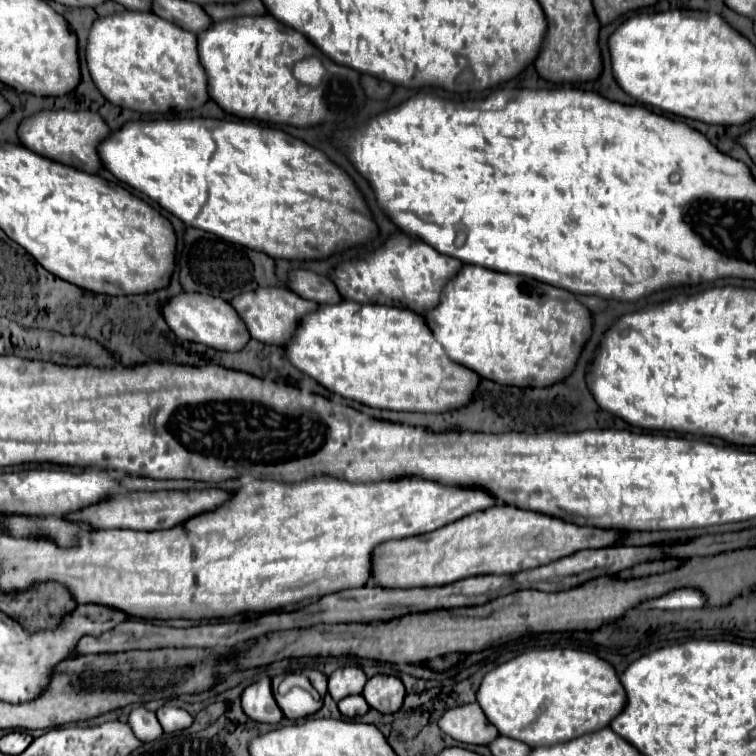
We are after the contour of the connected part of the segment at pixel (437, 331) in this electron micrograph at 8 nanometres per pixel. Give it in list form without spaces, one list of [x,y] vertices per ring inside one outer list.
[[[464,264],[454,278],[444,286],[440,302],[422,314],[432,330],[436,342],[444,348],[448,358],[474,370],[478,376],[510,386],[550,386],[570,374],[590,334],[590,312],[576,302],[568,290],[538,282],[528,276],[502,274],[482,266]]]

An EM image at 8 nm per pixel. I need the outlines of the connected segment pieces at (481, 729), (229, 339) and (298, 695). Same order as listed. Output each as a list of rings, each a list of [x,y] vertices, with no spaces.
[[[476,702],[446,710],[444,716],[438,720],[438,728],[464,744],[486,746],[498,736],[498,730],[486,720],[484,712]]]
[[[180,292],[178,296],[160,304],[160,314],[164,316],[166,324],[178,338],[190,340],[190,342],[200,342],[214,350],[236,352],[236,350],[244,348],[244,344],[250,340],[248,330],[246,330],[244,322],[240,320],[240,316],[234,312],[234,308],[226,300],[214,298],[210,294],[206,296],[206,294],[198,294],[198,292]]]
[[[274,682],[274,698],[282,706],[284,716],[290,720],[314,714],[322,706],[322,700],[314,700],[312,694],[302,688],[292,688],[288,694],[280,694],[276,682]]]

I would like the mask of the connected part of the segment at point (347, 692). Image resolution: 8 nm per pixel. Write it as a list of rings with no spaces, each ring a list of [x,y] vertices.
[[[344,666],[344,668],[338,668],[338,670],[332,672],[332,676],[328,680],[328,692],[338,702],[338,700],[342,700],[346,696],[362,694],[366,680],[368,678],[366,678],[362,668],[358,668],[358,666]]]

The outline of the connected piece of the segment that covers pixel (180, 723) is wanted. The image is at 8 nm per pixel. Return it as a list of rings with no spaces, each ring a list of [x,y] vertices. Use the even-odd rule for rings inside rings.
[[[162,706],[162,708],[158,708],[156,716],[158,716],[164,732],[182,730],[182,728],[188,728],[192,724],[192,716],[186,710],[174,708],[174,706]]]

